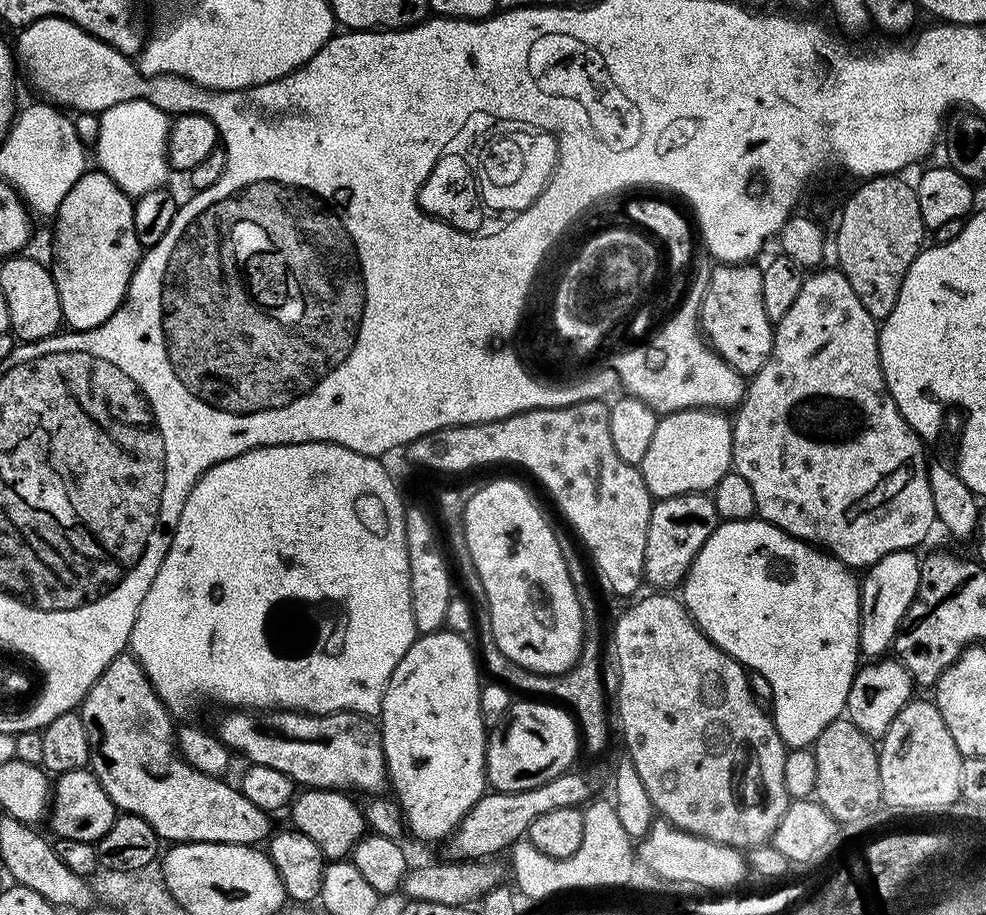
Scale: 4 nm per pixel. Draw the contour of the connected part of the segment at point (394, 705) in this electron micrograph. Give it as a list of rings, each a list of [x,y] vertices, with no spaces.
[[[447,630],[417,635],[415,642],[410,646],[410,650],[406,650],[406,654],[402,654],[402,662],[398,662],[398,666],[386,686],[384,697],[380,703],[378,727],[382,738],[382,750],[388,767],[390,788],[391,791],[396,791],[394,799],[399,804],[401,811],[404,812],[404,822],[407,831],[411,835],[413,832],[420,840],[447,841],[452,833],[456,831],[456,827],[462,822],[464,815],[472,809],[474,802],[481,800],[486,791],[486,769],[484,763],[486,762],[488,750],[486,747],[486,729],[482,722],[482,710],[480,709],[482,679],[480,680],[480,672],[476,669],[476,656],[472,653],[471,646],[464,640],[467,639],[461,633]]]

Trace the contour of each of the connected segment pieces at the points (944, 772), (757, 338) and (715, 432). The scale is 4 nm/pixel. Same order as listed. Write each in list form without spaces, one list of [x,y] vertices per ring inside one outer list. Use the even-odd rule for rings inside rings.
[[[913,698],[905,702],[902,710],[898,710],[894,722],[890,722],[886,734],[879,737],[878,751],[878,778],[882,778],[880,798],[885,805],[901,808],[904,812],[943,813],[950,806],[950,802],[961,799],[960,787],[965,757],[961,756],[958,746],[954,746],[954,738],[950,730],[946,730],[946,722],[942,722],[942,714],[931,699]]]
[[[752,262],[743,264],[715,265],[708,273],[708,285],[704,297],[700,299],[700,326],[707,343],[727,362],[735,372],[745,378],[756,375],[758,369],[768,361],[772,353],[772,337],[774,322],[766,314],[766,306],[762,302],[762,271]]]
[[[687,408],[661,415],[654,438],[639,464],[648,493],[656,500],[691,492],[711,493],[717,482],[732,468],[732,420],[723,411]]]

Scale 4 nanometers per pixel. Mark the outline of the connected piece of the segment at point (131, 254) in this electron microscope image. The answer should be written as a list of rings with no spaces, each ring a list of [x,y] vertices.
[[[88,170],[69,188],[65,200],[59,206],[59,216],[60,225],[56,228],[56,268],[51,269],[51,274],[58,286],[64,324],[69,329],[85,332],[107,322],[128,295],[128,287],[142,255],[138,234],[134,230],[134,200],[116,185],[107,172]]]

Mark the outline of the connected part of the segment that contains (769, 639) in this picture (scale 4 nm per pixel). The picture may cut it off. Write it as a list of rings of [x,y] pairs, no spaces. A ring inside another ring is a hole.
[[[753,518],[751,520],[725,520],[716,525],[714,534],[702,546],[698,558],[690,566],[688,575],[684,577],[682,585],[682,603],[692,615],[692,621],[701,628],[705,634],[726,654],[743,664],[749,673],[761,676],[768,683],[768,688],[772,691],[772,704],[776,707],[774,719],[776,729],[782,738],[785,749],[808,748],[816,743],[818,734],[830,726],[830,722],[841,719],[845,715],[848,707],[848,695],[852,689],[852,684],[856,681],[858,663],[856,659],[861,659],[860,639],[858,638],[858,622],[860,621],[860,586],[861,581],[854,577],[853,569],[847,564],[836,559],[835,556],[813,546],[805,544],[803,540],[795,540],[790,534],[786,534],[781,528],[775,528],[772,524],[767,524],[765,520]]]

